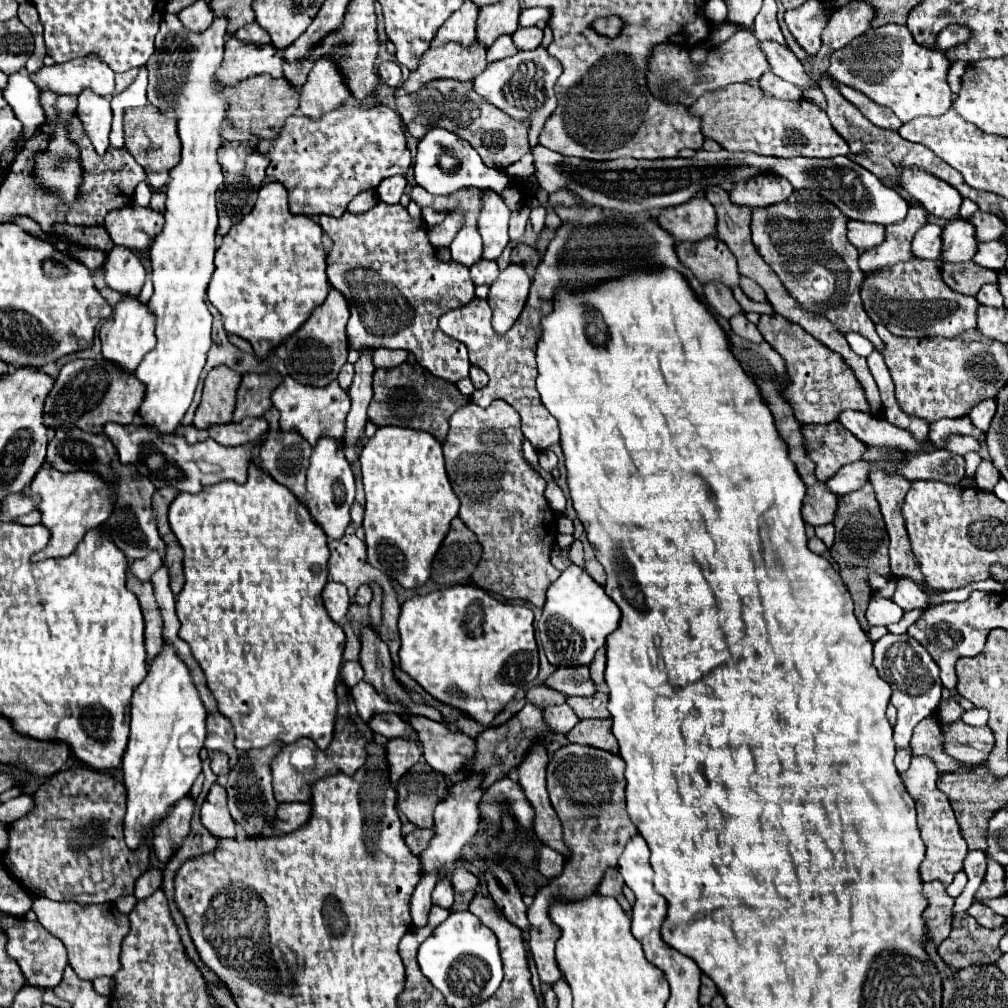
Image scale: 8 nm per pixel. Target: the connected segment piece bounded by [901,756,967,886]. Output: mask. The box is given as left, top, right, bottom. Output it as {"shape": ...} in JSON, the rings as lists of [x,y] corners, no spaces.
{"shape":[[[913,756],[911,766],[907,772],[901,774],[903,784],[911,798],[915,800],[915,810],[917,810],[917,824],[921,830],[921,838],[927,846],[927,856],[921,862],[921,878],[923,882],[939,880],[945,886],[953,882],[953,876],[963,868],[963,860],[967,856],[967,844],[959,832],[959,824],[953,816],[951,804],[943,792],[937,790],[937,768],[935,762],[929,756]]]}

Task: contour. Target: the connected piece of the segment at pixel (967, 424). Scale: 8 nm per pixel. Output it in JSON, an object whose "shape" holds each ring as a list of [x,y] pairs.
{"shape":[[[963,416],[963,418],[943,418],[939,422],[933,422],[929,440],[935,444],[935,448],[941,448],[947,444],[949,436],[955,436],[955,434],[971,434],[975,438],[981,436],[977,428],[971,428],[971,420]]]}

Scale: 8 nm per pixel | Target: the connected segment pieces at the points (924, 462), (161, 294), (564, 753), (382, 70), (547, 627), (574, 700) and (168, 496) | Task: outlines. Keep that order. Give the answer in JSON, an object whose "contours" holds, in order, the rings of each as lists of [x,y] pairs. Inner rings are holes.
{"contours":[[[[933,450],[923,454],[907,454],[899,464],[899,472],[907,480],[939,480],[945,484],[959,484],[965,476],[963,456],[947,450]]],[[[165,14],[155,36],[155,52],[145,64],[149,74],[147,100],[163,116],[177,120],[177,134],[183,148],[181,162],[171,170],[171,182],[167,184],[165,226],[149,248],[155,292],[147,306],[155,316],[157,346],[135,370],[135,376],[139,376],[145,386],[145,398],[139,406],[141,424],[155,430],[159,436],[173,434],[181,424],[191,406],[195,386],[205,366],[205,356],[211,348],[211,314],[205,304],[205,292],[215,270],[215,194],[223,182],[217,150],[223,146],[221,124],[227,118],[229,108],[223,96],[223,86],[215,78],[215,72],[223,62],[223,44],[227,40],[225,28],[227,20],[215,18],[215,22],[201,34],[183,32],[179,44],[177,16]]],[[[579,744],[561,746],[549,762],[547,792],[563,824],[565,844],[573,856],[565,864],[561,876],[551,880],[547,886],[539,888],[535,902],[527,912],[527,918],[531,922],[527,942],[543,984],[553,986],[561,978],[561,972],[555,962],[555,942],[559,940],[559,930],[547,916],[549,906],[557,898],[573,902],[595,892],[605,870],[617,866],[617,860],[623,854],[625,844],[637,834],[637,828],[625,810],[623,772],[625,772],[625,762],[619,756],[593,746],[579,746]]],[[[381,62],[379,64],[379,78],[381,78],[383,84],[387,84],[391,88],[397,88],[401,84],[399,64],[395,64],[395,62]]],[[[571,564],[549,586],[543,614],[537,622],[539,638],[549,664],[553,666],[589,666],[595,652],[605,646],[605,638],[619,626],[621,610],[605,590],[581,568]]],[[[597,692],[589,698],[579,698],[579,696],[571,696],[567,698],[567,704],[575,710],[575,714],[579,718],[609,718],[609,710],[607,710],[607,700],[609,694],[605,692]]],[[[161,488],[153,494],[153,510],[157,514],[157,520],[159,520],[159,534],[161,536],[167,536],[171,532],[169,528],[169,522],[167,522],[167,510],[169,510],[169,504],[175,500],[179,492],[175,488]]]]}

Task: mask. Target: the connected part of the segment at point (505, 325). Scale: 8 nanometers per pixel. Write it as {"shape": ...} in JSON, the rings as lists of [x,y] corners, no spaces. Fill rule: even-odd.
{"shape":[[[509,264],[491,284],[487,300],[493,310],[493,328],[497,334],[505,334],[515,324],[527,302],[529,286],[531,278],[519,264]]]}

